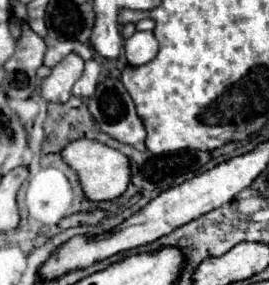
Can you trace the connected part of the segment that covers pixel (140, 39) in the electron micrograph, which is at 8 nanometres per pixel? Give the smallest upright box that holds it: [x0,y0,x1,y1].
[124,31,158,65]

